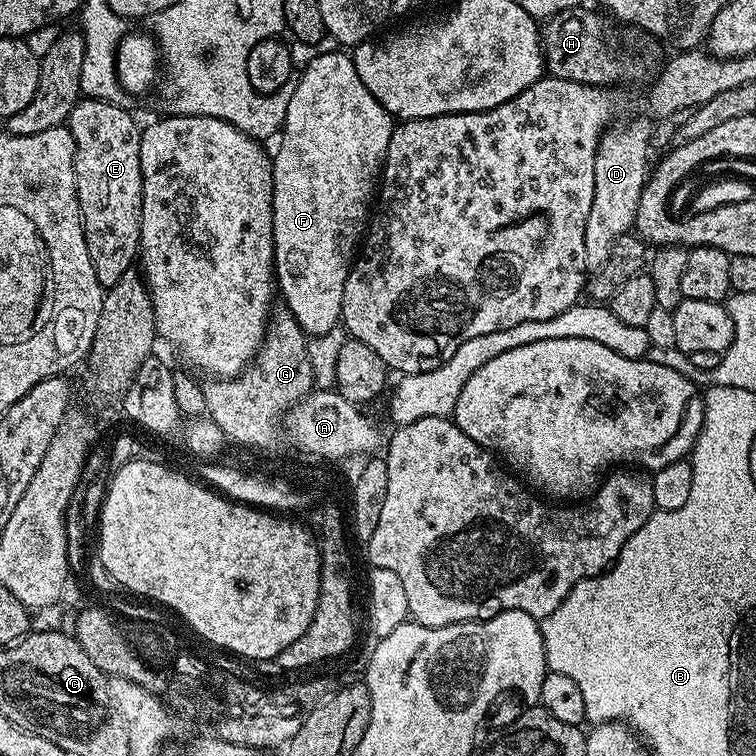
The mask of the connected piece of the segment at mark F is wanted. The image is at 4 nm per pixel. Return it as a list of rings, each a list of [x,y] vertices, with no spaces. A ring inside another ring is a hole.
[[[344,50],[336,51],[340,52],[317,51],[314,62],[303,65],[301,72],[304,73],[301,74],[300,81],[298,81],[298,76],[287,93],[286,118],[284,119],[283,129],[278,136],[280,145],[277,146],[276,152],[274,148],[274,155],[272,156],[272,221],[274,222],[274,246],[276,247],[276,278],[282,285],[283,303],[288,305],[288,309],[294,314],[298,326],[309,337],[326,334],[331,328],[337,327],[341,323],[342,294],[346,290],[348,269],[354,263],[358,245],[365,235],[366,225],[370,220],[368,203],[371,200],[373,203],[374,193],[378,188],[378,177],[381,175],[384,166],[384,155],[388,152],[394,127],[394,117],[380,105],[378,98],[374,98],[374,94],[370,94],[370,90],[366,90],[366,86],[360,84],[358,70],[352,68],[351,55]]]

